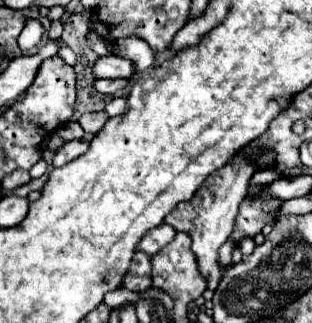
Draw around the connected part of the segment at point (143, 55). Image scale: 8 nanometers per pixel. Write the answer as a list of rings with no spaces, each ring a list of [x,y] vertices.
[[[137,37],[117,41],[113,45],[113,53],[121,55],[121,57],[127,57],[135,67],[135,73],[145,71],[153,63],[153,51],[149,49],[149,45],[145,41],[137,39]]]

